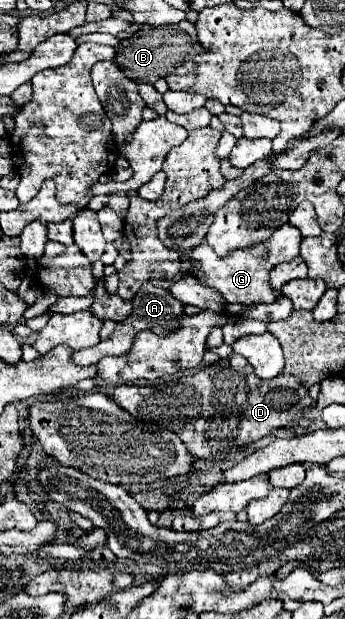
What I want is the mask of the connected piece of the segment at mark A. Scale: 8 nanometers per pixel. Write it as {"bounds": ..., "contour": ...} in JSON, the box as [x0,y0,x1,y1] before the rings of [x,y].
{"bounds":[73,282,185,366],"contour":[[[145,282],[139,288],[139,292],[135,294],[135,298],[131,302],[133,302],[131,314],[123,322],[117,324],[117,328],[115,328],[115,332],[111,334],[109,340],[99,342],[97,346],[91,346],[87,350],[73,352],[73,362],[75,364],[89,366],[89,364],[97,364],[105,356],[121,356],[121,354],[127,354],[127,350],[131,350],[133,340],[135,340],[135,334],[139,334],[139,330],[155,330],[155,334],[171,334],[171,330],[175,330],[175,326],[179,326],[179,318],[185,316],[183,314],[183,304],[167,288],[157,286],[157,284],[151,284],[151,282]]]}

